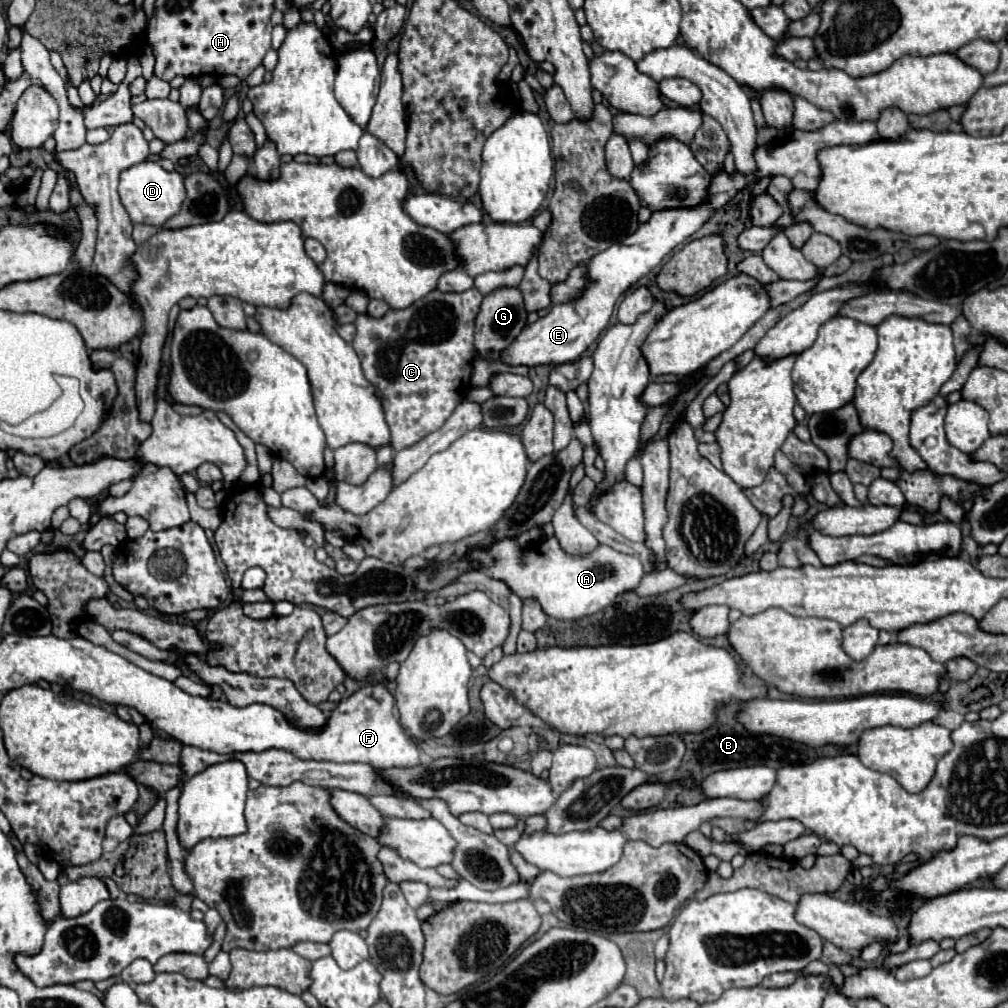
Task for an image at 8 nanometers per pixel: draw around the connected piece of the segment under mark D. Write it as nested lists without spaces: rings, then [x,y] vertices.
[[[145,161],[121,173],[119,195],[133,223],[147,223],[147,225],[163,227],[173,215],[179,213],[185,201],[185,175],[179,171],[165,171],[155,161]]]

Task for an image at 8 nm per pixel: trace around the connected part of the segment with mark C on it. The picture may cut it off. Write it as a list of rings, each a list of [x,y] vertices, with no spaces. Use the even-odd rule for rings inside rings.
[[[477,289],[463,293],[443,293],[431,291],[425,299],[413,303],[405,311],[387,311],[381,319],[369,315],[357,315],[355,327],[357,335],[353,339],[353,349],[361,359],[365,377],[373,383],[381,397],[385,411],[385,421],[391,429],[391,447],[401,451],[415,445],[425,435],[437,431],[453,409],[467,397],[471,389],[471,371],[473,371],[473,329],[475,317],[479,311],[483,295]]]

